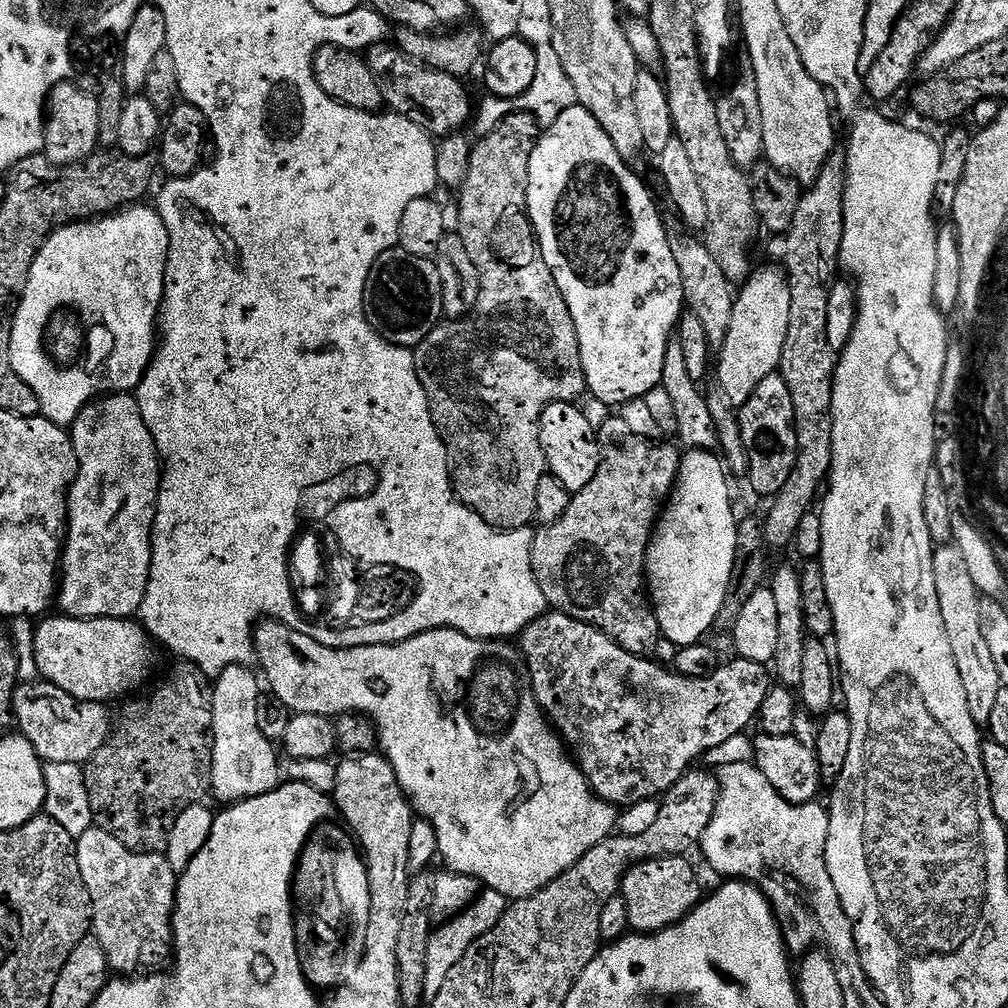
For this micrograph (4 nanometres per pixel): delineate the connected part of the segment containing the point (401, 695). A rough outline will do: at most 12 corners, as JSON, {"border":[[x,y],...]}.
{"border":[[265,619],[294,714],[376,726],[447,871],[525,900],[617,831],[521,649]]}

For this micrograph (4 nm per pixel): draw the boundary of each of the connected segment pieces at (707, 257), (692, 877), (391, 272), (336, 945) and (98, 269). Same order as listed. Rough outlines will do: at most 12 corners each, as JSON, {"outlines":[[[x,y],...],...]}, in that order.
{"outlines":[[[668,228],[684,302],[709,345],[726,342],[737,293],[703,239]],[[684,856],[632,865],[629,929],[674,926],[702,899]],[[399,246],[366,282],[382,339],[415,350],[445,319],[435,259]],[[321,822],[292,882],[300,967],[316,990],[358,970],[368,868]],[[155,207],[66,224],[12,317],[12,369],[70,426],[158,347]]]}

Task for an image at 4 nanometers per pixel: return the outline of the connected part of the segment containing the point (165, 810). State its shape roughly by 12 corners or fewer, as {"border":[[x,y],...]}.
{"border":[[177,665],[83,765],[95,819],[167,853],[212,786],[213,685]]}

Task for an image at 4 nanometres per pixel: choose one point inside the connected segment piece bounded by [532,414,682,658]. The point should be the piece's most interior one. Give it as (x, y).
(590, 564)

